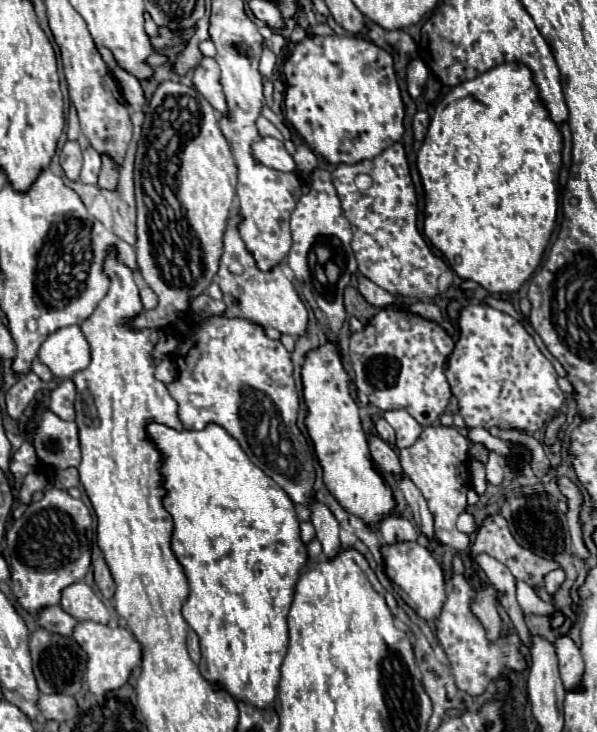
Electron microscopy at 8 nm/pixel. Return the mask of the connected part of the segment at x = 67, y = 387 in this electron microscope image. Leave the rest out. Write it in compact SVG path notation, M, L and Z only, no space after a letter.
M62 380L52 392L50 392L50 402L48 408L60 416L62 420L74 420L74 382L72 380Z

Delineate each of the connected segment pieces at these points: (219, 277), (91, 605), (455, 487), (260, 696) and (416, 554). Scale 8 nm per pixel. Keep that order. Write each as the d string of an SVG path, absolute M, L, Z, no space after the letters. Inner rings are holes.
M232 216L228 222L228 230L224 234L224 254L220 258L220 270L216 274L216 282L220 290L224 292L224 302L226 302L226 312L224 316L230 318L244 318L254 324L260 324L262 328L276 328L282 334L300 338L308 334L308 310L300 296L296 294L293 280L288 280L280 266L276 266L270 272L262 272L256 268L254 258L246 252L244 242L238 236L238 222L240 216ZM232 260L238 260L244 268L242 274L232 274L228 270L228 264Z
M74 582L62 592L62 608L76 620L92 620L98 624L110 622L110 612L86 582Z
M426 426L420 438L410 446L400 450L402 470L420 488L434 516L436 536L452 546L454 550L468 550L470 538L456 530L456 518L466 510L466 492L470 490L470 466L468 466L468 440L454 426Z
M150 422L146 426L146 438L158 448L160 456L162 456L162 464L160 464L160 488L164 490L164 508L166 512L172 516L174 522L174 532L172 532L172 552L176 556L176 560L182 564L184 574L188 578L190 584L190 594L182 606L182 616L188 622L188 626L200 636L200 648L202 648L202 660L200 660L200 672L206 680L210 682L220 682L234 698L244 700L252 706L258 708L268 708L274 704L276 700L276 688L278 688L278 680L280 680L280 666L282 660L286 656L286 642L288 642L288 626L286 626L286 616L294 598L294 586L298 580L298 572L300 568L306 564L308 552L306 546L300 540L300 530L298 530L298 518L294 512L294 502L286 496L286 492L282 492L282 488L278 488L278 484L274 484L274 480L270 480L256 464L252 464L252 460L246 456L246 452L242 452L238 440L234 440L222 426L210 422L204 430L176 430L170 428L166 424L158 424L158 422Z
M402 542L382 548L382 556L386 562L386 574L392 580L394 590L402 596L402 600L424 620L436 620L446 602L444 590L444 572L432 552L418 542Z

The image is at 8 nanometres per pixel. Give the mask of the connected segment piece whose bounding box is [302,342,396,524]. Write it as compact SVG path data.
M330 342L306 354L302 366L302 382L304 382L304 402L308 406L306 428L312 438L314 452L324 470L326 488L350 514L358 516L366 524L380 522L394 510L396 500L390 484L382 478L382 474L376 470L370 458L366 434L360 424L358 406L350 396L348 374L342 366L340 354Z

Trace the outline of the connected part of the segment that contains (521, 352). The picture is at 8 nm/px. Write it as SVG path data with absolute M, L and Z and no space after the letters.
M470 304L462 310L458 318L458 328L460 328L460 338L456 342L454 352L450 354L446 378L452 388L452 394L458 398L460 414L468 428L498 426L498 428L518 428L534 432L554 418L554 414L564 402L564 392L556 384L558 374L546 360L546 356L538 350L534 338L524 330L524 326L518 320L486 304Z

